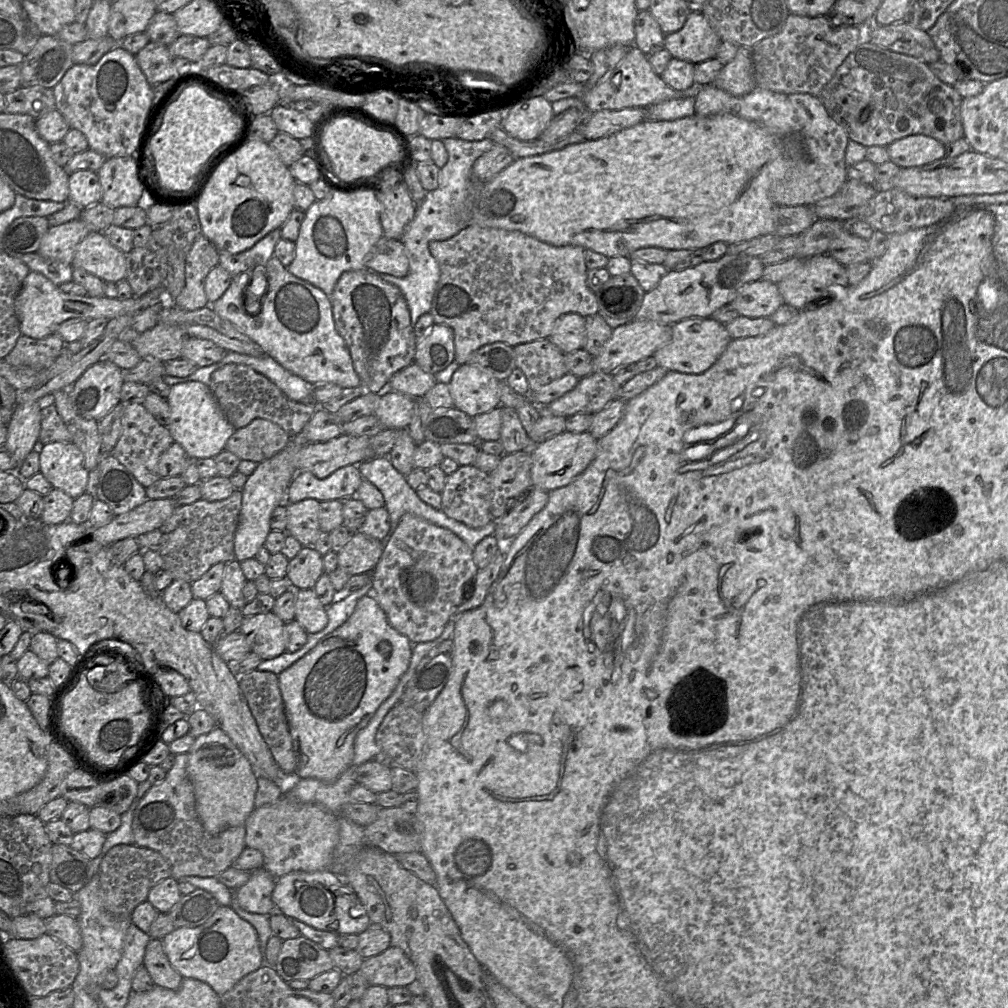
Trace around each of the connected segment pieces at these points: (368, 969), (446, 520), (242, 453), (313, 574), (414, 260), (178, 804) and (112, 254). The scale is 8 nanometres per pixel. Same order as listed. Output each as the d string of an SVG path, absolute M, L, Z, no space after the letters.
M389 946L382 953L363 960L359 970L370 986L407 986L416 979L416 968L404 951Z
M385 456L373 457L372 459L360 463L358 465L358 469L363 479L375 485L382 493L385 500L385 508L388 511L390 518L390 530L388 534L385 536L385 538L381 540L383 549L386 543L388 542L388 540L390 539L392 533L395 531L400 518L406 513L414 514L422 519L425 519L426 521L432 524L435 524L437 526L452 531L460 539L462 539L467 544L467 546L470 547L472 550L483 538L487 536L492 536L495 533L497 520L493 519L484 527L479 529L474 529L448 517L442 510L434 509L430 505L423 502L418 497L416 491L407 483L406 476L402 475L393 467L388 457Z
M254 419L233 432L225 450L241 460L260 463L281 451L289 440L290 437L279 425L266 419Z
M304 546L289 560L286 577L294 590L314 589L323 573L323 556L314 547Z
M447 138L442 142L448 152L448 161L440 169L438 187L433 191L426 192L424 200L417 205L414 219L405 228L400 239L407 250L409 272L403 278L390 274L379 274L384 281L395 285L402 292L407 302L412 325L418 321L420 316L430 312L433 296L440 279L440 268L429 251L429 243L448 240L468 226L461 222L462 209L467 198L474 192L476 185L482 183L473 179L472 167L479 157L490 151L495 145L488 138L481 141Z
M188 753L175 755L172 768L160 784L154 784L139 801L132 819L132 834L134 844L160 853L170 864L174 879L186 876L218 877L220 873L233 866L235 860L246 848L245 827L230 827L218 834L210 834L205 830L196 812L195 793L187 773Z
M91 231L77 245L71 266L73 268L82 268L102 281L117 283L120 280L126 279L127 276L126 254L113 246L104 233L100 231Z

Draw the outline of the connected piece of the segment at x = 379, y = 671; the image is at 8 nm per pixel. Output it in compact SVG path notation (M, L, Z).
M371 593L359 599L354 612L346 620L346 622L344 622L344 624L336 628L333 632L324 636L305 656L278 674L279 687L285 707L285 714L288 721L290 734L297 748L298 761L294 773L296 773L299 779L315 778L324 783L331 783L336 780L344 771L346 771L348 767L353 765L354 742L358 732L369 723L379 706L394 691L399 679L408 669L412 656L412 648L413 644L411 641L390 625L384 611L380 608Z

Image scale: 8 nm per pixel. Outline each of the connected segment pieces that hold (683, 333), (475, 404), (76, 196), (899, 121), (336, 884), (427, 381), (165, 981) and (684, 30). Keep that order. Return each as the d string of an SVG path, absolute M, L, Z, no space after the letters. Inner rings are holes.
M710 317L685 319L672 324L671 328L670 341L652 355L658 366L667 371L702 374L718 360L731 341L725 326Z
M469 363L460 365L454 372L449 391L454 407L472 418L501 405L500 381Z
M78 170L69 175L69 201L81 208L90 207L102 198L102 186L97 172Z
M865 37L844 59L818 97L829 115L845 129L849 139L865 147L887 146L895 140L916 134L932 137L944 145L964 138L961 118L964 98L951 85L935 76L925 62L878 46Z
M329 869L316 872L297 871L276 879L272 900L275 910L289 919L336 935L358 935L371 924L366 909L353 888Z
M414 361L392 376L387 389L417 399L425 397L436 383L435 375L425 372Z
M150 939L146 946L143 966L156 986L170 990L179 989L183 977L170 964L161 939Z
M691 11L683 27L665 35L664 48L673 58L698 64L714 58L721 39L701 11Z

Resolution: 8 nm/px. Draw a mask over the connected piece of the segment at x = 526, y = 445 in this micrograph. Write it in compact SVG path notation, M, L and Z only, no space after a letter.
M502 407L501 417L502 425L499 442L501 442L505 454L529 449L532 444L516 410Z

